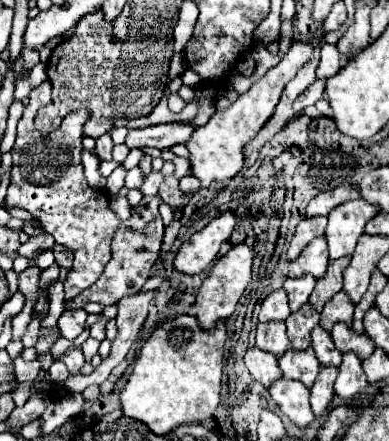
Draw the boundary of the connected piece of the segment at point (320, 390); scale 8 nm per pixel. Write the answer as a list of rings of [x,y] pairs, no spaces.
[[[321,367],[313,387],[311,387],[311,409],[315,413],[315,417],[321,417],[323,413],[327,413],[329,403],[335,395],[333,385],[335,385],[335,377],[337,377],[337,369],[335,367]]]

